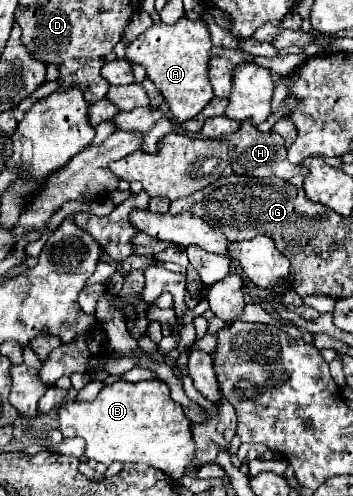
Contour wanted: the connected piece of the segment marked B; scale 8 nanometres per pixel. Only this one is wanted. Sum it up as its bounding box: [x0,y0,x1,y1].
[57,380,195,480]

